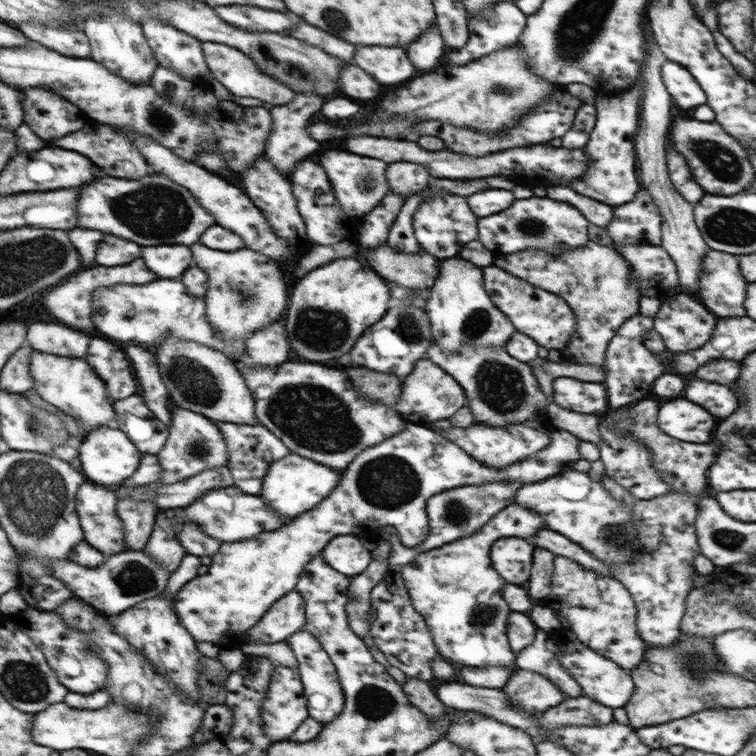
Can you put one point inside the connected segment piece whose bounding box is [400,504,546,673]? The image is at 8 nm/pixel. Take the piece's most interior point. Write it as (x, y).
(454, 588)

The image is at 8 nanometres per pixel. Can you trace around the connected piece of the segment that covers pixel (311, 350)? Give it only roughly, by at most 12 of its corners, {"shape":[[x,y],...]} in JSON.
{"shape":[[337,258],[302,276],[284,313],[310,362],[348,354],[389,310],[370,266]]}

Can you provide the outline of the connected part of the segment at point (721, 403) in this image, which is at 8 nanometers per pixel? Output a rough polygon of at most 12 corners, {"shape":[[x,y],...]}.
{"shape":[[692,378],[686,398],[726,418],[736,410],[728,386]]}

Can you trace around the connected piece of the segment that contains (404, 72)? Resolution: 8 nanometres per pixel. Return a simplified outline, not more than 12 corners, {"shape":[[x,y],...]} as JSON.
{"shape":[[364,46],[354,64],[382,84],[416,74],[404,48]]}

